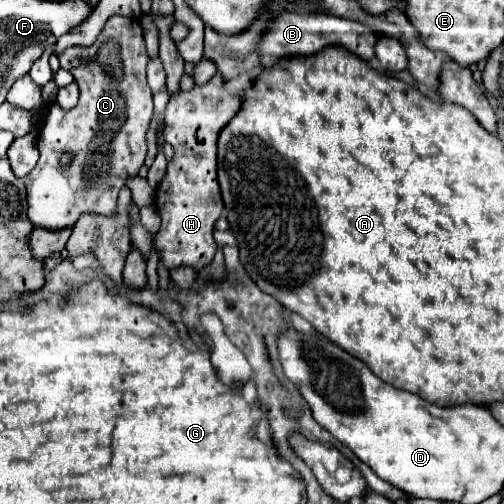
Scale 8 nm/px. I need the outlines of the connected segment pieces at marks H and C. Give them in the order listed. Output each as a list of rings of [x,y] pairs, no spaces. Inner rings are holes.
[[[220,74],[204,86],[194,86],[188,92],[172,96],[168,102],[164,140],[172,144],[174,160],[168,162],[166,176],[156,190],[156,210],[162,216],[162,228],[154,238],[158,258],[168,270],[178,266],[202,270],[214,258],[216,242],[212,230],[224,208],[216,180],[216,138],[240,110],[240,102],[242,98],[238,94],[222,88]]]
[[[112,16],[104,24],[100,36],[96,42],[88,48],[84,46],[70,46],[60,56],[60,66],[70,70],[72,76],[78,82],[80,88],[80,100],[74,108],[62,110],[56,102],[48,104],[48,118],[44,118],[44,126],[40,126],[38,134],[38,150],[40,160],[36,168],[26,176],[26,192],[28,192],[28,220],[32,226],[48,226],[48,230],[62,230],[64,226],[74,226],[76,220],[82,214],[100,214],[100,216],[116,216],[116,200],[118,192],[128,186],[128,180],[138,176],[140,166],[146,158],[146,134],[152,120],[152,92],[146,82],[146,64],[150,62],[150,56],[146,52],[144,32],[136,18],[126,16]],[[106,40],[116,40],[120,44],[120,56],[124,60],[124,76],[120,82],[112,82],[112,78],[98,66],[72,66],[72,58],[80,56],[94,56],[94,48],[98,48]],[[62,156],[70,156],[70,162],[66,166],[60,164]]]

